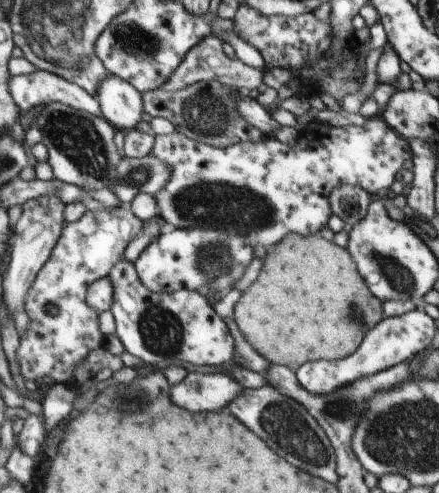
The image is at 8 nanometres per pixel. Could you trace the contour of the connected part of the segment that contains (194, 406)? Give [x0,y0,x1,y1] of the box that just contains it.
[170,372,243,412]

